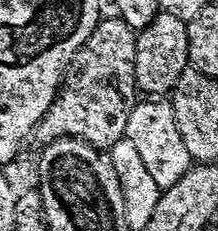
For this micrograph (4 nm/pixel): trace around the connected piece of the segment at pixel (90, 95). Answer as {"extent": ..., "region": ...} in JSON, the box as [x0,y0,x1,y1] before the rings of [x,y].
{"extent":[40,16,137,152],"region":[[[117,16],[99,17],[96,28],[92,28],[92,36],[88,36],[86,45],[81,46],[74,53],[74,58],[66,67],[66,72],[62,76],[62,85],[55,100],[48,108],[46,115],[42,117],[40,134],[42,130],[43,139],[83,138],[97,150],[106,152],[109,151],[112,144],[116,144],[124,137],[128,112],[136,101],[134,69],[136,68],[137,39],[136,31],[122,18]]]}

